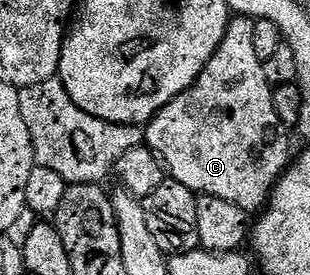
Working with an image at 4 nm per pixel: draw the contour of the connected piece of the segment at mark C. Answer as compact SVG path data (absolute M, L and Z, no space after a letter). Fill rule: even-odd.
M238 16L232 17L227 23L227 31L221 40L221 44L217 48L217 52L213 52L209 64L205 64L205 68L201 72L201 76L197 76L197 80L188 90L181 92L169 104L165 104L165 108L161 108L155 114L154 118L146 123L145 126L145 145L159 157L160 162L162 162L165 167L166 173L170 175L174 181L185 184L185 188L189 188L196 196L200 194L217 196L223 200L229 200L231 204L237 204L237 208L248 212L259 212L266 207L267 199L271 196L271 191L274 190L277 183L279 183L279 178L293 158L293 153L291 154L291 138L287 135L290 134L289 127L282 122L273 106L273 96L271 94L273 87L271 83L267 81L267 77L263 71L263 61L257 56L256 50L253 49L254 27L255 22L252 21L252 19Z

